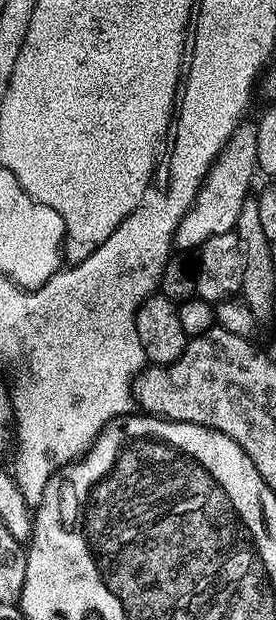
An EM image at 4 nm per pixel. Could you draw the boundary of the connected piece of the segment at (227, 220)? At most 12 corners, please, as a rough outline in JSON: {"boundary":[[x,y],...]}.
{"boundary":[[237,128],[213,163],[175,246],[195,252],[236,230],[258,175],[258,137]]}

